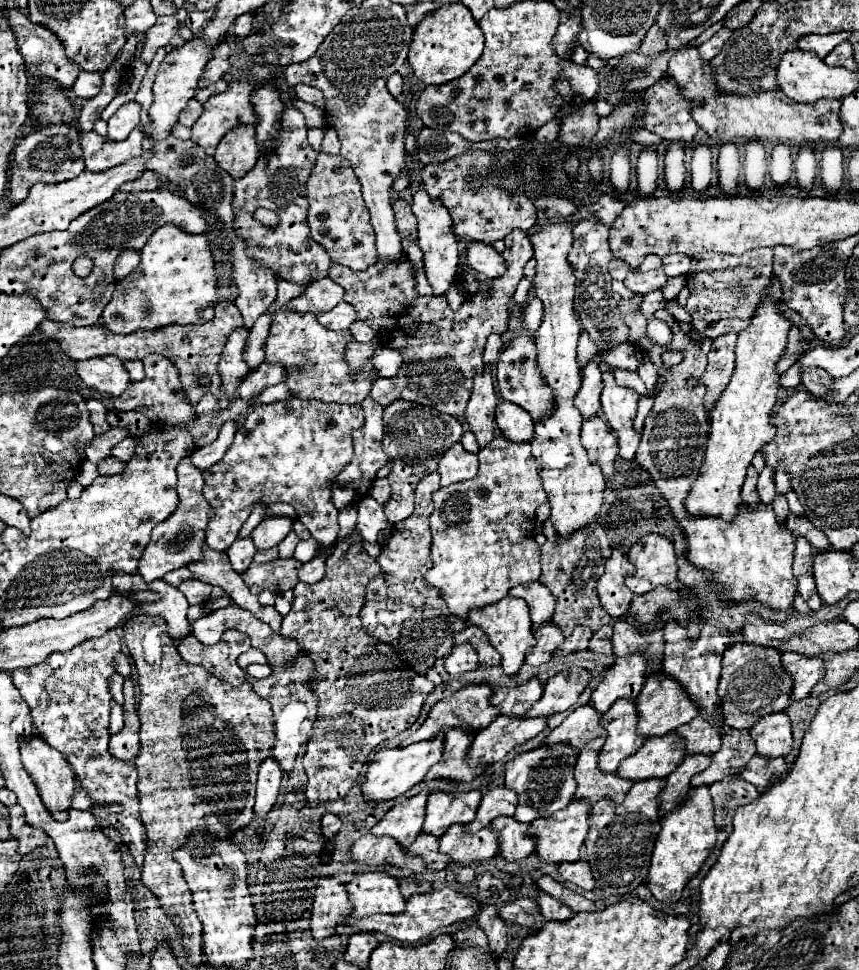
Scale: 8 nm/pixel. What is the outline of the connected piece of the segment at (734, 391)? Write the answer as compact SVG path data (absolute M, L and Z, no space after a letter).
M772 274L772 280L768 288L762 292L760 304L756 306L756 312L748 328L744 328L744 332L738 332L736 368L728 388L720 394L720 400L716 400L710 412L712 428L708 436L704 464L700 468L700 478L692 484L686 500L686 510L694 516L708 514L732 520L736 516L738 506L742 504L740 490L752 456L776 434L776 426L770 424L772 408L778 400L780 390L780 374L776 372L776 360L780 360L780 356L784 354L786 338L792 328L792 322L780 310L780 298L780 280L776 280L776 276Z

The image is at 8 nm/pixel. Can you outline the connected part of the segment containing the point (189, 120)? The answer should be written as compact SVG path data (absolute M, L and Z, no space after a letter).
M190 100L188 102L188 106L180 112L180 118L178 118L178 122L180 124L184 124L184 126L192 126L198 118L200 118L200 114L202 114L202 104L198 102L198 100Z

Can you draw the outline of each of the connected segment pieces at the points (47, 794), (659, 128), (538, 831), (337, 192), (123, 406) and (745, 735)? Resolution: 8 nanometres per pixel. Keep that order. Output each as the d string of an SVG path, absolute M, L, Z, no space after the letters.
M36 734L20 740L20 754L22 754L22 764L32 776L46 808L54 814L56 820L66 820L68 818L66 810L70 808L70 800L72 800L72 792L76 790L76 784L74 784L74 772L68 760L64 760L64 754L56 752L54 748L48 748L48 744L44 744L44 740L40 740L40 736Z
M662 76L646 90L646 116L644 128L670 142L692 142L698 124L692 120L692 100L688 100L680 86Z
M572 798L570 804L564 810L554 812L548 818L534 820L528 834L536 836L536 852L538 852L538 856L544 862L552 862L552 864L576 862L580 858L580 846L584 844L584 838L588 834L588 812L590 810L592 810L592 802Z
M318 152L316 164L306 182L308 196L308 226L312 238L320 242L336 264L344 264L352 270L364 270L376 262L374 230L370 226L368 208L362 200L360 182L352 172L352 164L342 156L328 156Z
M148 354L144 360L144 372L146 378L142 382L130 384L124 396L114 398L116 410L136 410L142 412L150 422L154 424L182 424L194 418L194 408L186 402L186 396L182 394L182 386L178 380L178 372L172 366L172 362L160 354Z
M726 730L722 736L722 748L712 756L712 764L692 778L692 786L710 786L724 776L740 774L744 770L744 764L748 764L754 754L756 746L752 744L748 730Z

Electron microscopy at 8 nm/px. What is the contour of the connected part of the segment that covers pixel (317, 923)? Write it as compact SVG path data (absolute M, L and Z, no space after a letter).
M320 876L316 878L316 888L312 896L312 918L310 930L316 940L336 934L336 926L340 918L352 912L352 902L348 900L348 892L344 884L336 880L336 876Z

